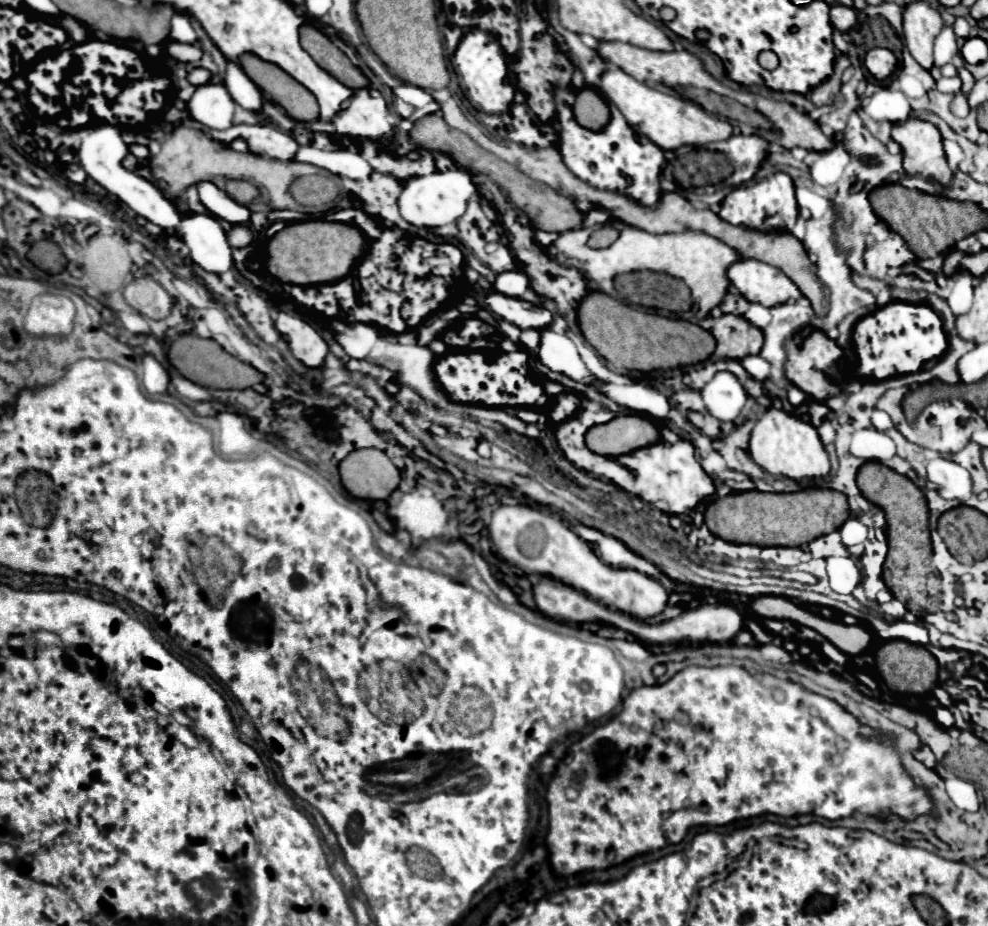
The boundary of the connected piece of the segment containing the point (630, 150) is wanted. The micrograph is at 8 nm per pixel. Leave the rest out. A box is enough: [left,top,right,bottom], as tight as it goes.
[555,88,665,206]

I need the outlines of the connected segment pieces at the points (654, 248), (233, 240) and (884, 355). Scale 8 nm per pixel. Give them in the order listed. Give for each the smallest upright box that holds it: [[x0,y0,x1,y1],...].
[[547,224,743,318],[227,226,253,248],[853,302,949,380]]

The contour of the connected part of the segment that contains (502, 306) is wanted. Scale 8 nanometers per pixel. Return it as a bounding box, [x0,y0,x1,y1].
[483,292,553,330]

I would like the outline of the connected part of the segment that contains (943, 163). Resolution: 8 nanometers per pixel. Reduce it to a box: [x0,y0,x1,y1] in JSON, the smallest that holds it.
[891,118,953,184]

